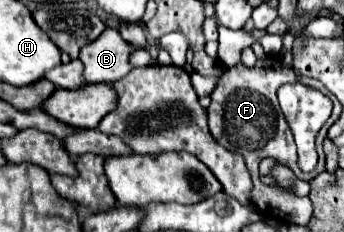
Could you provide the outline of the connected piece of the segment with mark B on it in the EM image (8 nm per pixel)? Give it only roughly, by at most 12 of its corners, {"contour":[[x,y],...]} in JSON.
{"contour":[[116,30],[80,50],[84,80],[112,84],[132,70]]}

